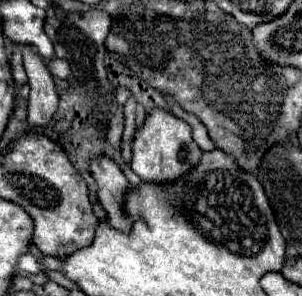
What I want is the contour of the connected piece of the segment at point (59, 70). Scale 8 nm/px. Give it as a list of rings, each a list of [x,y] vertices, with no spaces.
[[[57,56],[47,62],[47,68],[49,68],[49,72],[51,72],[53,76],[57,76],[59,80],[67,80],[69,74],[71,74],[71,70],[67,70],[67,60],[57,58]]]

